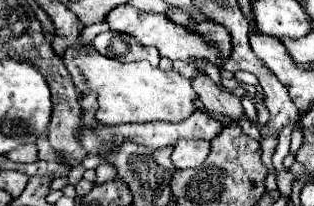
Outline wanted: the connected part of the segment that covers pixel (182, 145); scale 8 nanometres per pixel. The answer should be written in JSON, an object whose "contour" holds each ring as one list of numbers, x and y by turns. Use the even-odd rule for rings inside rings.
{"contour":[[177,139,177,143,173,145,171,161,177,169,189,169,189,167,199,167,207,155,209,155,209,141]]}

